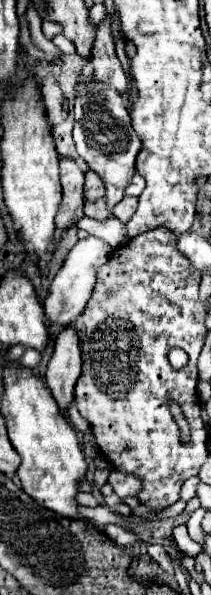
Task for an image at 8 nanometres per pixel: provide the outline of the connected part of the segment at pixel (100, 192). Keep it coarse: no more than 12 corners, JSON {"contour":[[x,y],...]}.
{"contour":[[92,169],[86,171],[84,199],[104,197],[104,183]]}

